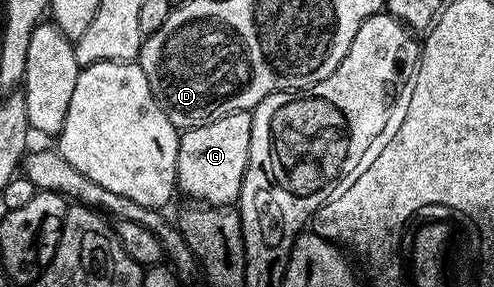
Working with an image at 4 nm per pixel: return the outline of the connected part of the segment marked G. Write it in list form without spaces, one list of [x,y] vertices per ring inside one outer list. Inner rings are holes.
[[[251,112],[231,113],[202,127],[180,133],[176,184],[181,194],[205,205],[231,206],[240,200],[240,188],[250,155]]]

